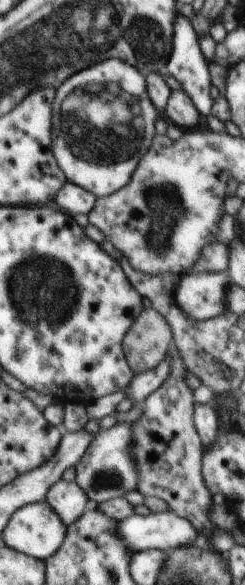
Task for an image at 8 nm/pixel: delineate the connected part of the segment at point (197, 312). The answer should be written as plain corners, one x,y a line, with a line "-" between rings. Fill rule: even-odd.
190,272
183,275
177,285
173,299
177,307
190,319
205,321
222,315
226,311
229,272

